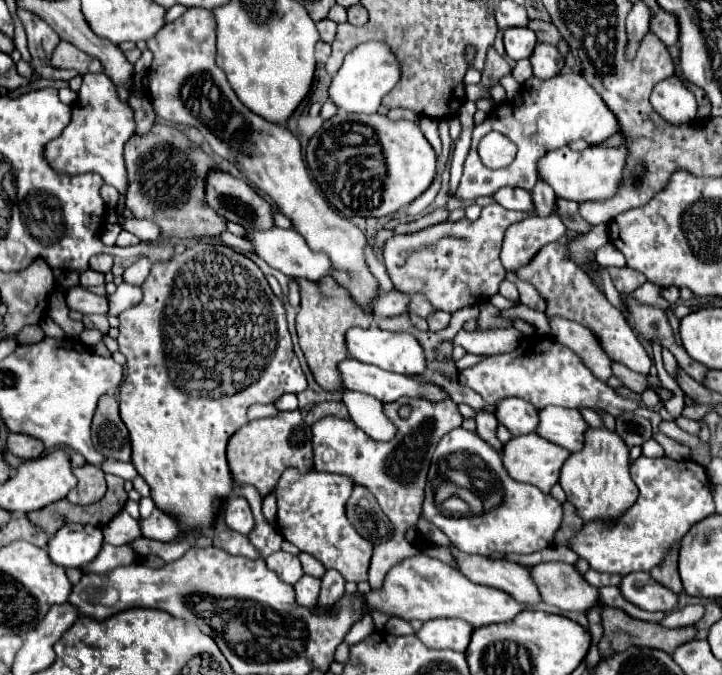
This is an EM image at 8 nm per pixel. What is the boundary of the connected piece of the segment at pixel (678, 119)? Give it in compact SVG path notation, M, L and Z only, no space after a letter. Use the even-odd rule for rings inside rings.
M671 76L653 88L651 104L655 112L673 126L695 122L697 114L695 96L681 84L677 76Z

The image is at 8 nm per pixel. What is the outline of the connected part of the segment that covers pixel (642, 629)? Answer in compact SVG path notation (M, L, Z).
M601 608L601 624L603 624L603 636L599 640L599 654L601 654L601 658L611 656L613 652L623 652L627 646L655 648L655 650L663 650L663 652L671 654L677 646L689 642L695 636L695 628L691 628L691 626L669 630L669 628L661 628L661 626L653 624L653 622L633 620L633 618L629 618L625 612L621 612L617 608Z

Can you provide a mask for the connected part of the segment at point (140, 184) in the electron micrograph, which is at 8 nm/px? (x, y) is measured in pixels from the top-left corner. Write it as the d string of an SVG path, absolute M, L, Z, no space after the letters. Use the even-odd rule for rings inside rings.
M153 124L145 134L133 134L125 144L125 168L129 178L127 208L133 218L159 224L165 240L175 236L219 236L227 230L225 218L205 202L207 174L217 170L217 164L183 132L165 124Z

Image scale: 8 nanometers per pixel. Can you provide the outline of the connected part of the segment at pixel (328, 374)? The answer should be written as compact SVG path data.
M297 280L301 286L301 310L297 314L297 336L299 346L307 358L307 364L317 380L317 384L327 392L343 390L343 380L337 364L349 358L345 346L345 334L349 328L369 328L373 316L365 312L357 302L353 302L347 288L339 286L335 280L323 280L323 284L307 284L307 280Z

